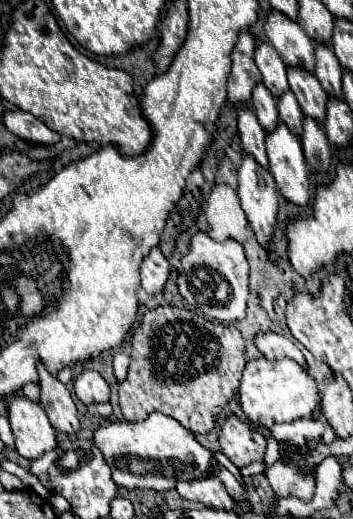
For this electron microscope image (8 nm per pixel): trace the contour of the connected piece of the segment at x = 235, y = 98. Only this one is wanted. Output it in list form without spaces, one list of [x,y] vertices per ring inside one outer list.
[[[249,31],[239,33],[239,41],[233,49],[233,71],[229,77],[227,103],[243,105],[251,99],[251,89],[261,81],[261,73],[253,61],[255,37]]]

